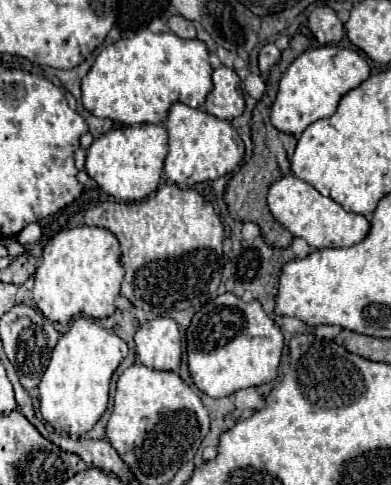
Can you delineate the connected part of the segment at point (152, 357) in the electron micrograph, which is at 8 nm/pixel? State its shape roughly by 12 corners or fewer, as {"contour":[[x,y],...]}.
{"contour":[[155,318],[135,332],[135,360],[177,370],[177,322]]}

